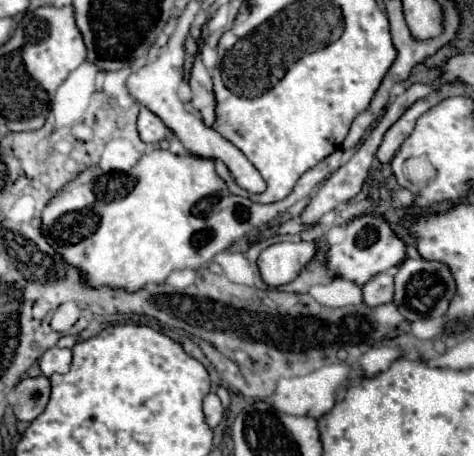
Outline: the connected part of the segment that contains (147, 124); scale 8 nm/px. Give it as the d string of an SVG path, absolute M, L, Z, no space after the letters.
M140 107L140 115L138 115L138 133L140 139L144 143L156 143L160 139L164 139L168 127L164 125L164 121L160 121L160 117L156 117L150 109Z

